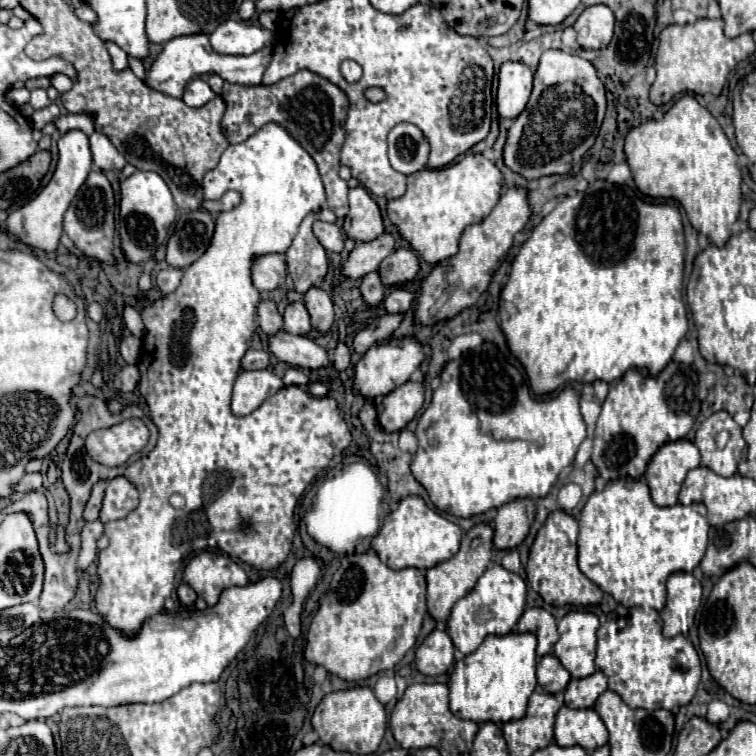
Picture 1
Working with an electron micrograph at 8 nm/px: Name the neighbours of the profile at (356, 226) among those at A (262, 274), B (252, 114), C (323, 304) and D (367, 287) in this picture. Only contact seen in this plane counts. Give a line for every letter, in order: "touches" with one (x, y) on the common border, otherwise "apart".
A: apart
B: touches (348, 205)
C: apart
D: apart

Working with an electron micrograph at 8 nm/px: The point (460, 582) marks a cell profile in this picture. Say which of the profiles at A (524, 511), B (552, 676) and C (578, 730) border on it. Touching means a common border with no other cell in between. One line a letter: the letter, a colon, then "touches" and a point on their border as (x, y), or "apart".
A: touches (493, 537)
B: apart
C: apart

